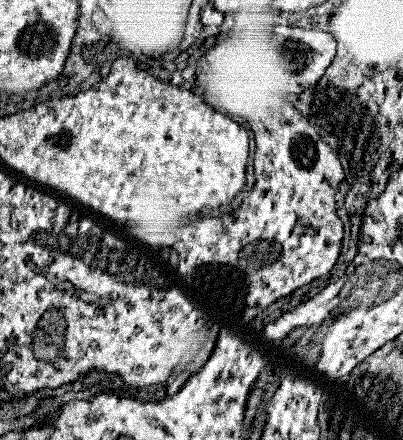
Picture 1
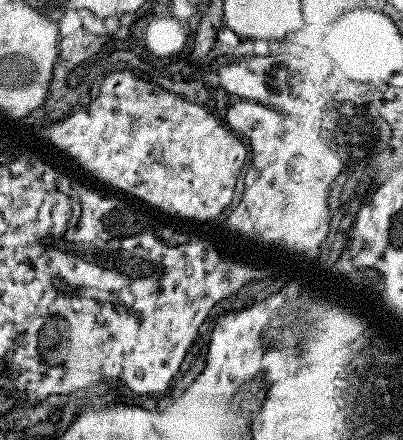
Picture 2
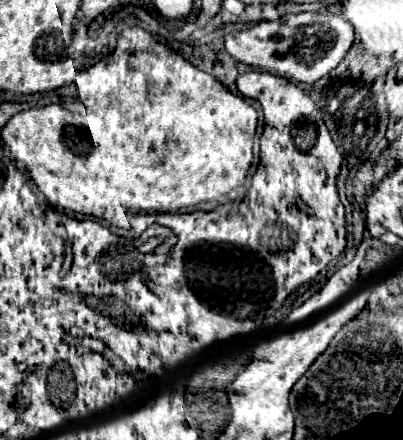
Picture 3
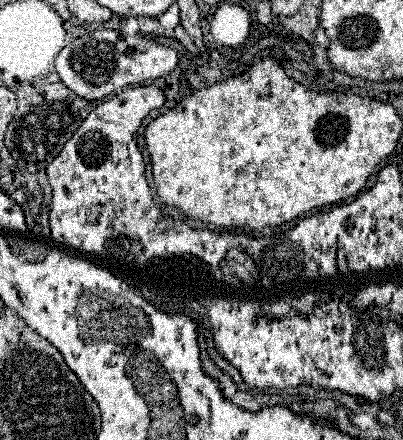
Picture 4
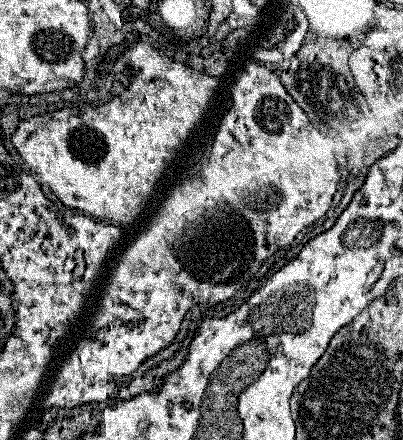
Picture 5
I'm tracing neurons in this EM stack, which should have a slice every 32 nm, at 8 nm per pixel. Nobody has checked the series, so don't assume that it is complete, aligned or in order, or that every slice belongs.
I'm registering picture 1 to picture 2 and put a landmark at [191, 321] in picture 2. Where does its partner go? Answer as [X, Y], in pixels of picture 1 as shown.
[197, 320]

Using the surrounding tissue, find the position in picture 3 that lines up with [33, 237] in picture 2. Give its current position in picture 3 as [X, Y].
[33, 281]

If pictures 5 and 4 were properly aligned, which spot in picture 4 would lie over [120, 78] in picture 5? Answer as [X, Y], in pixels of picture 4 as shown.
[292, 66]

